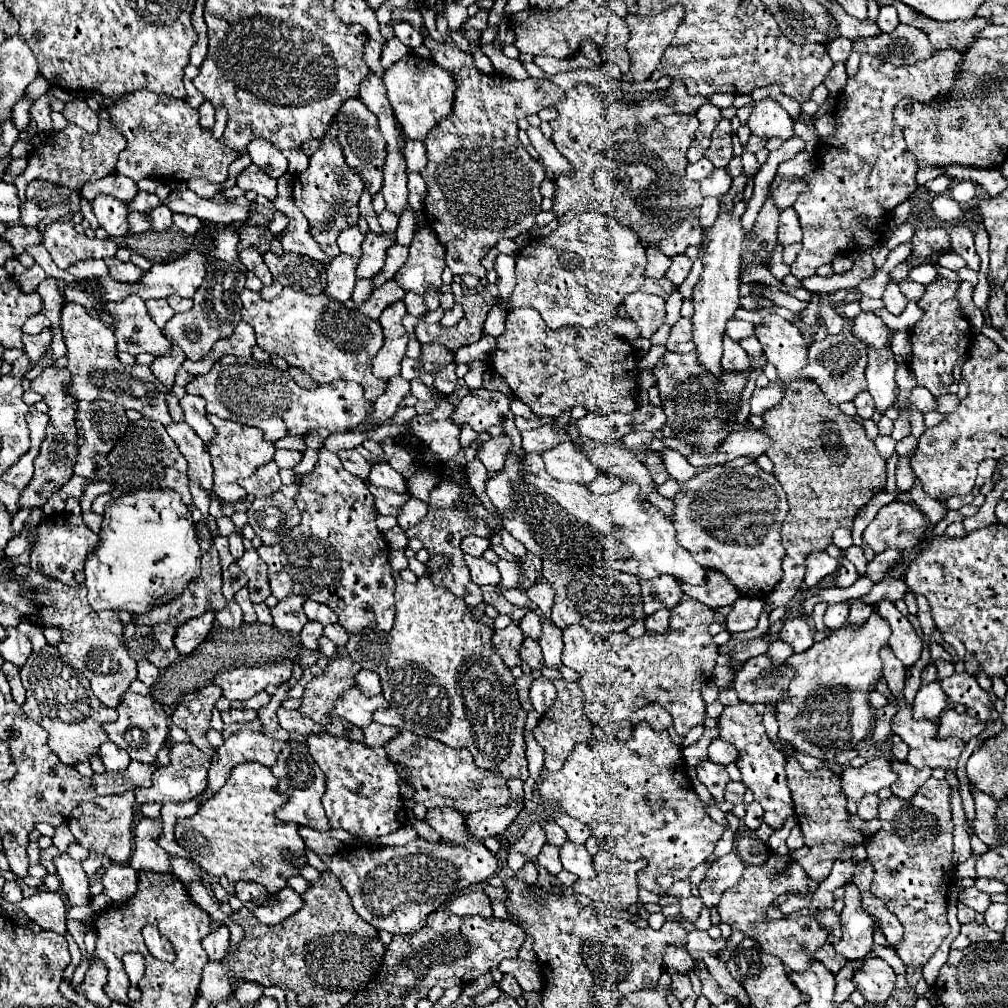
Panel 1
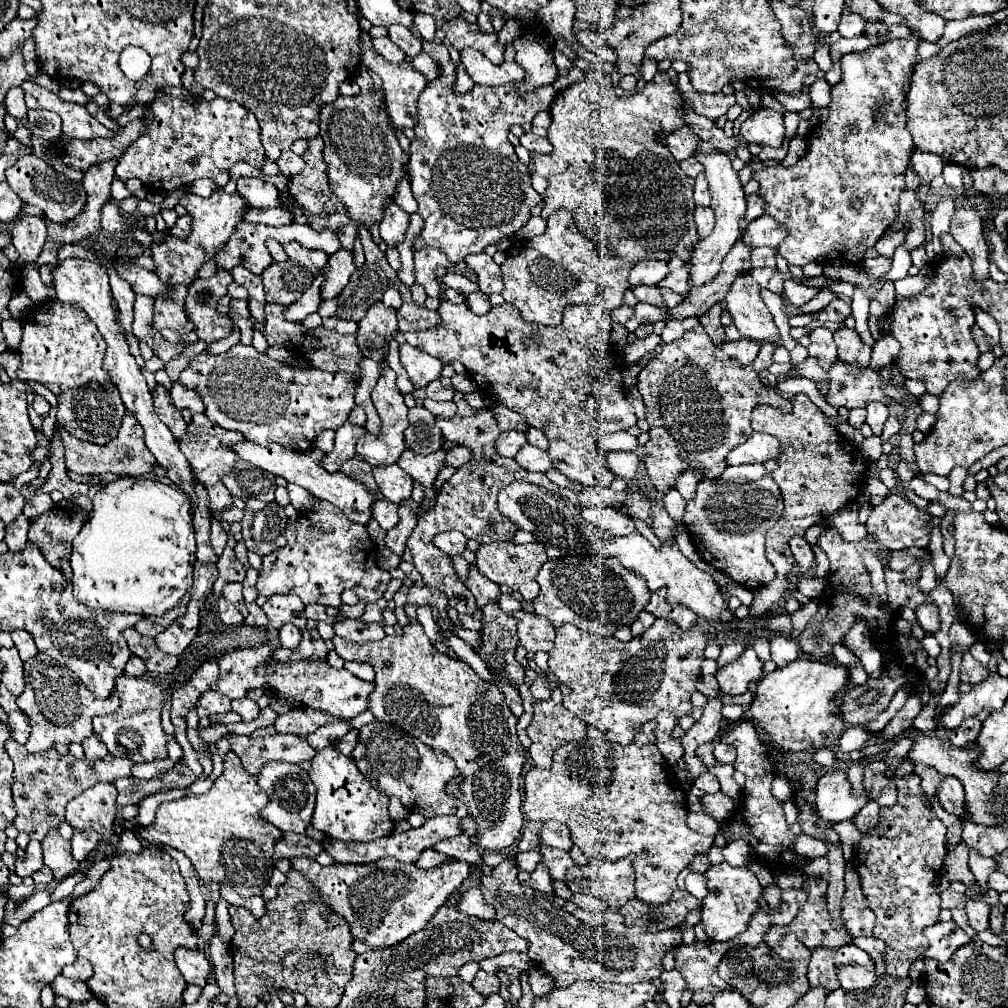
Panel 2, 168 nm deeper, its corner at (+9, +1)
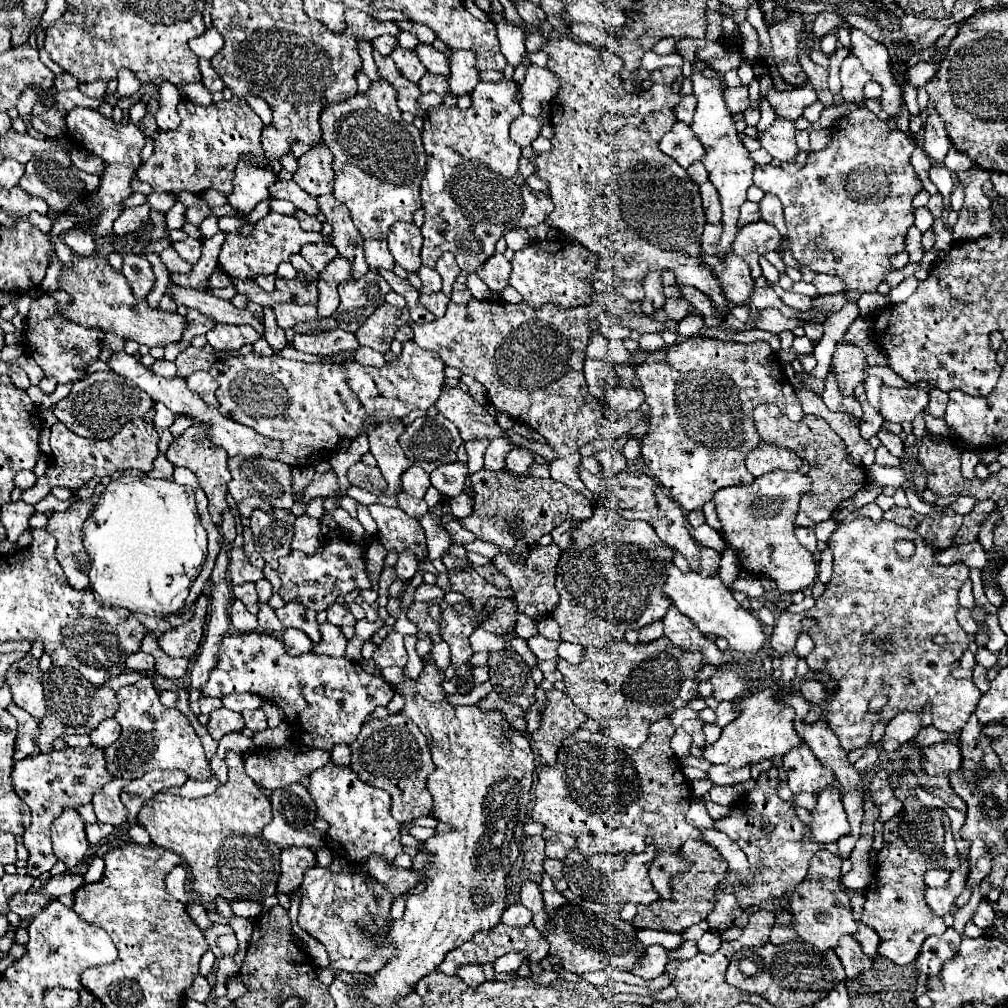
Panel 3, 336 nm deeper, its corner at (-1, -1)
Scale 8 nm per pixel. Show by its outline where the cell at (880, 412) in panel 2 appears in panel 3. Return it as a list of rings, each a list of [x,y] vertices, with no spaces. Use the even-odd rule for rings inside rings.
[[[880,428],[878,430],[878,440],[894,454],[894,456],[902,456],[904,454],[904,444],[902,444],[902,440],[900,440],[900,436],[896,436],[896,434],[892,434],[892,432],[888,432],[886,428]]]

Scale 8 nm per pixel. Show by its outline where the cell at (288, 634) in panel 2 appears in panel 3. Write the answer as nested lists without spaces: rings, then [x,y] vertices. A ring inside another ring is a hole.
[[[286,628],[282,640],[284,640],[286,652],[290,652],[290,656],[298,656],[298,654],[304,654],[304,652],[312,650],[312,640],[302,630]]]

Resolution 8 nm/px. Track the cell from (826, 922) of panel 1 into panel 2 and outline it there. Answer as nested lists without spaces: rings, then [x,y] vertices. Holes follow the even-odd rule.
[[[814,950],[810,958],[810,968],[808,968],[808,980],[810,986],[822,986],[828,994],[840,988],[838,978],[836,978],[836,966],[832,962],[832,954],[836,950]]]

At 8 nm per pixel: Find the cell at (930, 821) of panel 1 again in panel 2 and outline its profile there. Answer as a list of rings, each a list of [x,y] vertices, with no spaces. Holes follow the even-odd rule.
[[[916,774],[896,776],[898,802],[892,808],[880,810],[878,824],[862,838],[860,850],[854,856],[854,868],[862,878],[866,906],[876,914],[872,934],[886,942],[884,962],[892,976],[908,976],[910,964],[922,958],[928,940],[922,930],[938,922],[940,896],[932,882],[940,874],[946,858],[946,826],[934,810],[922,802],[922,786]]]

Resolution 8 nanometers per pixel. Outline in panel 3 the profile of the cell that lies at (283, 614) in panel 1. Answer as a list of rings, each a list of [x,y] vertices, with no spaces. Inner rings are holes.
[[[286,602],[282,608],[276,610],[276,616],[280,618],[280,622],[288,628],[298,628],[302,630],[306,636],[310,636],[312,642],[320,640],[320,632],[318,632],[318,622],[316,622],[316,612],[310,608],[304,608],[298,602]]]

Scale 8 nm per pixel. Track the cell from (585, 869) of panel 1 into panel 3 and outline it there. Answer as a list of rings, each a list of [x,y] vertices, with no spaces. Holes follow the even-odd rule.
[[[546,858],[546,860],[544,860],[544,872],[552,876],[554,888],[556,888],[558,892],[568,890],[568,884],[564,882],[564,876],[562,876],[562,868],[564,868],[564,862],[562,862],[562,860],[552,860],[552,858]]]

